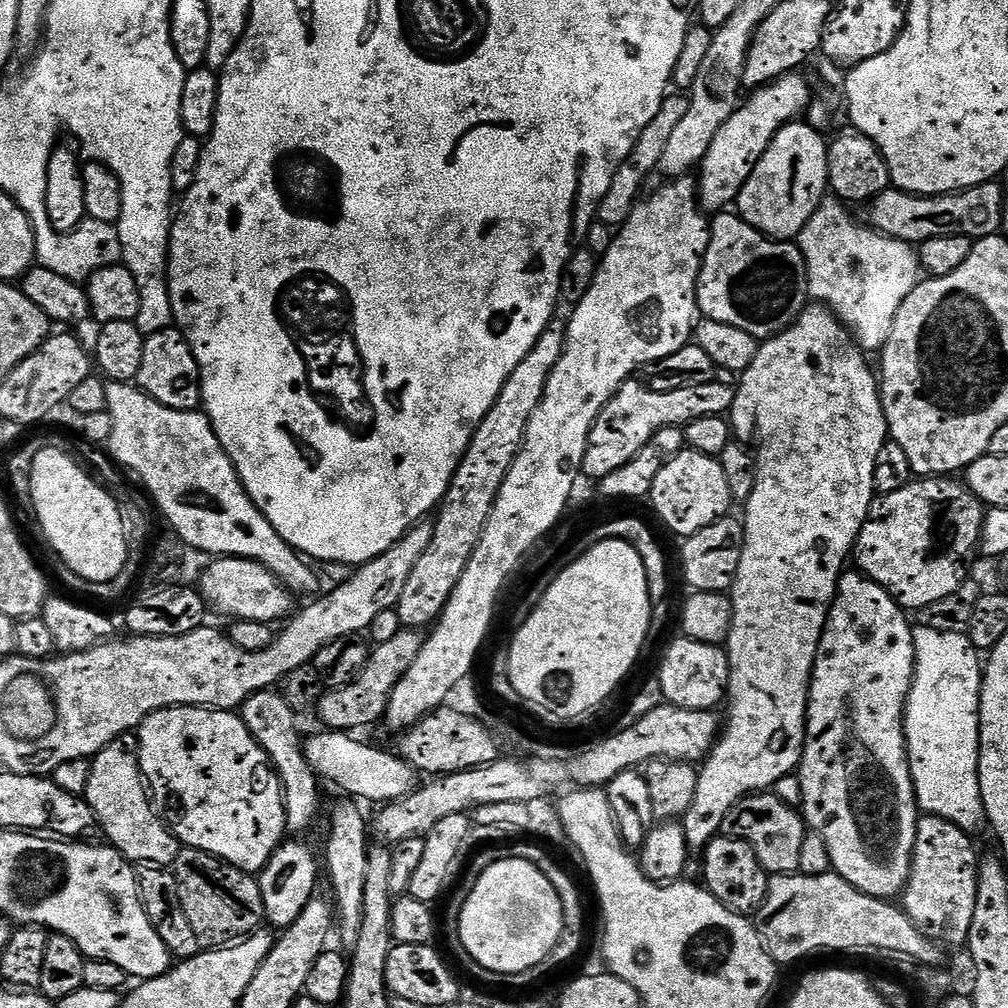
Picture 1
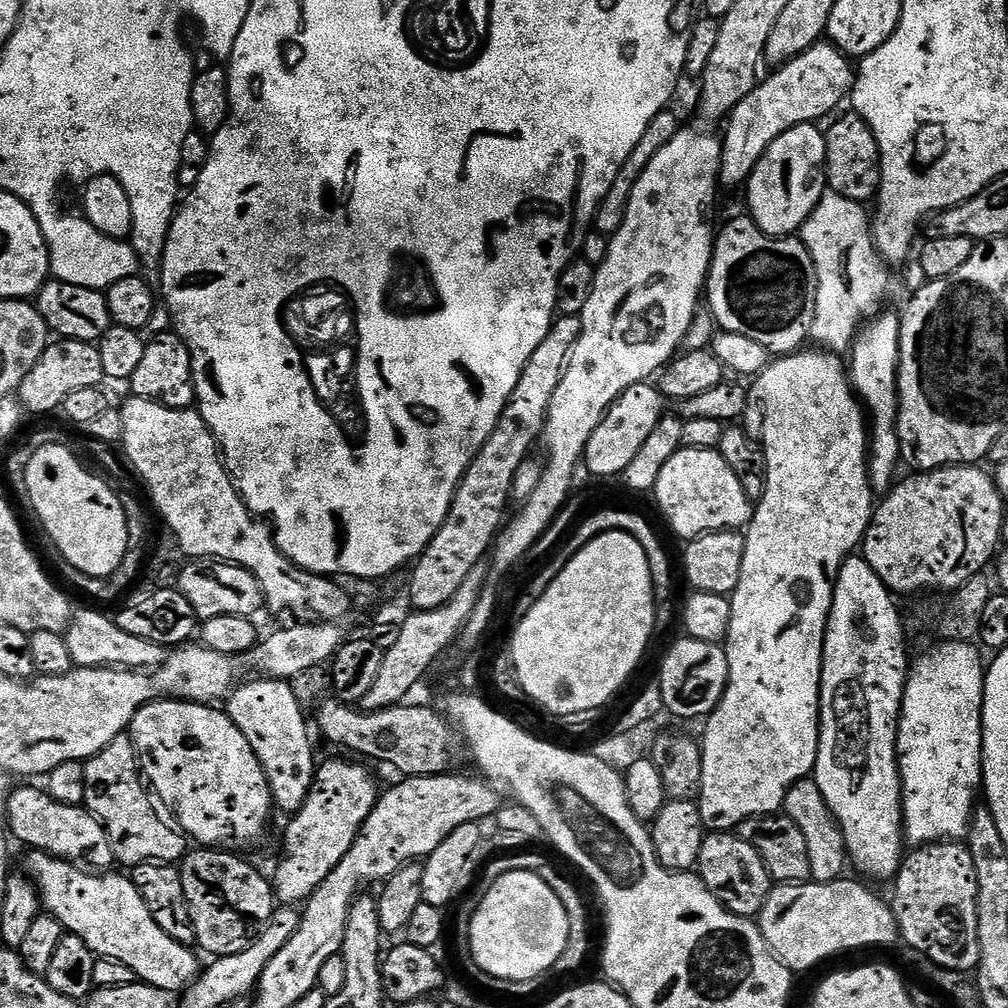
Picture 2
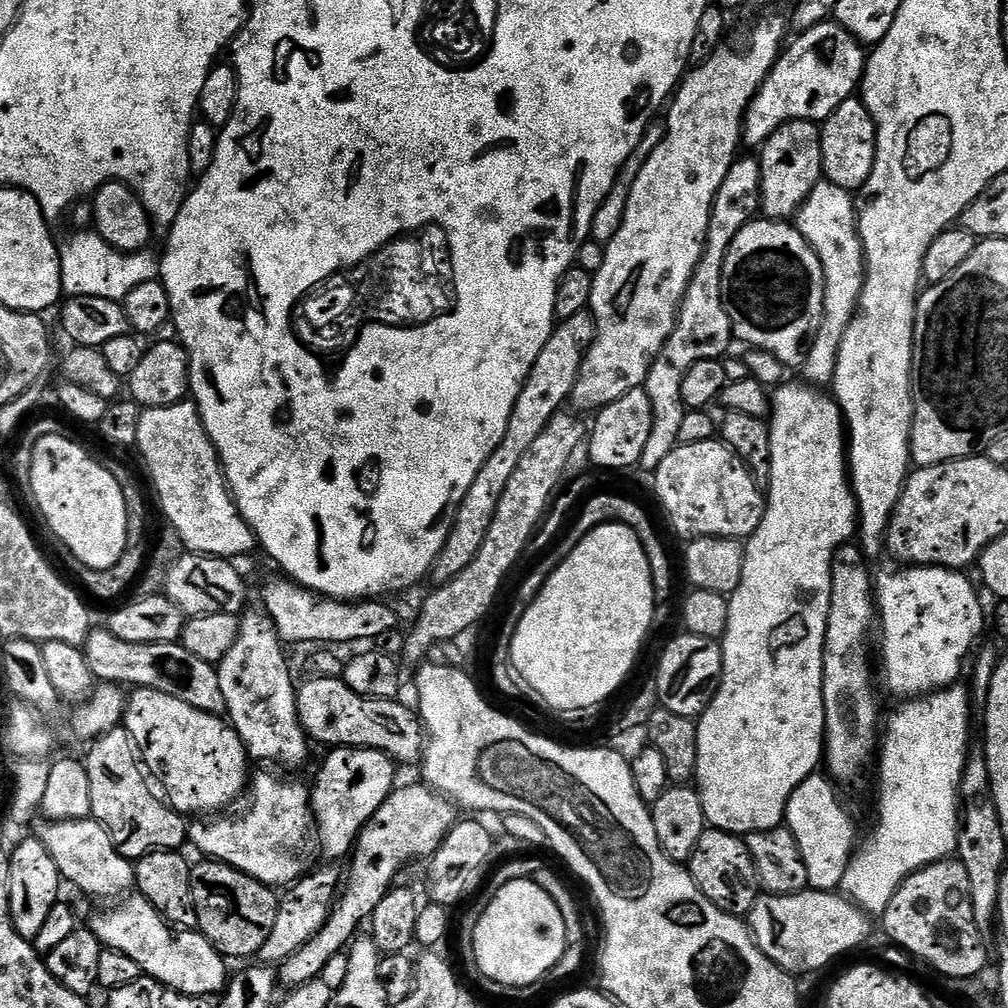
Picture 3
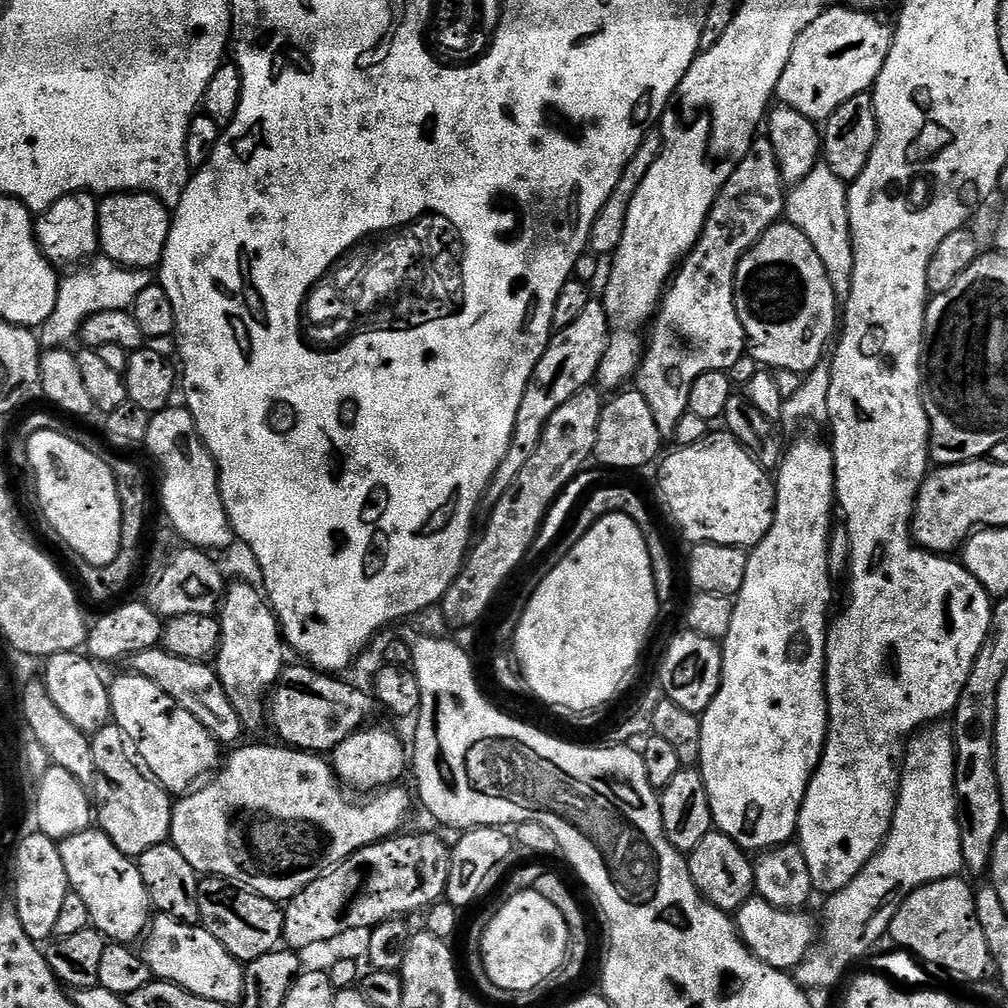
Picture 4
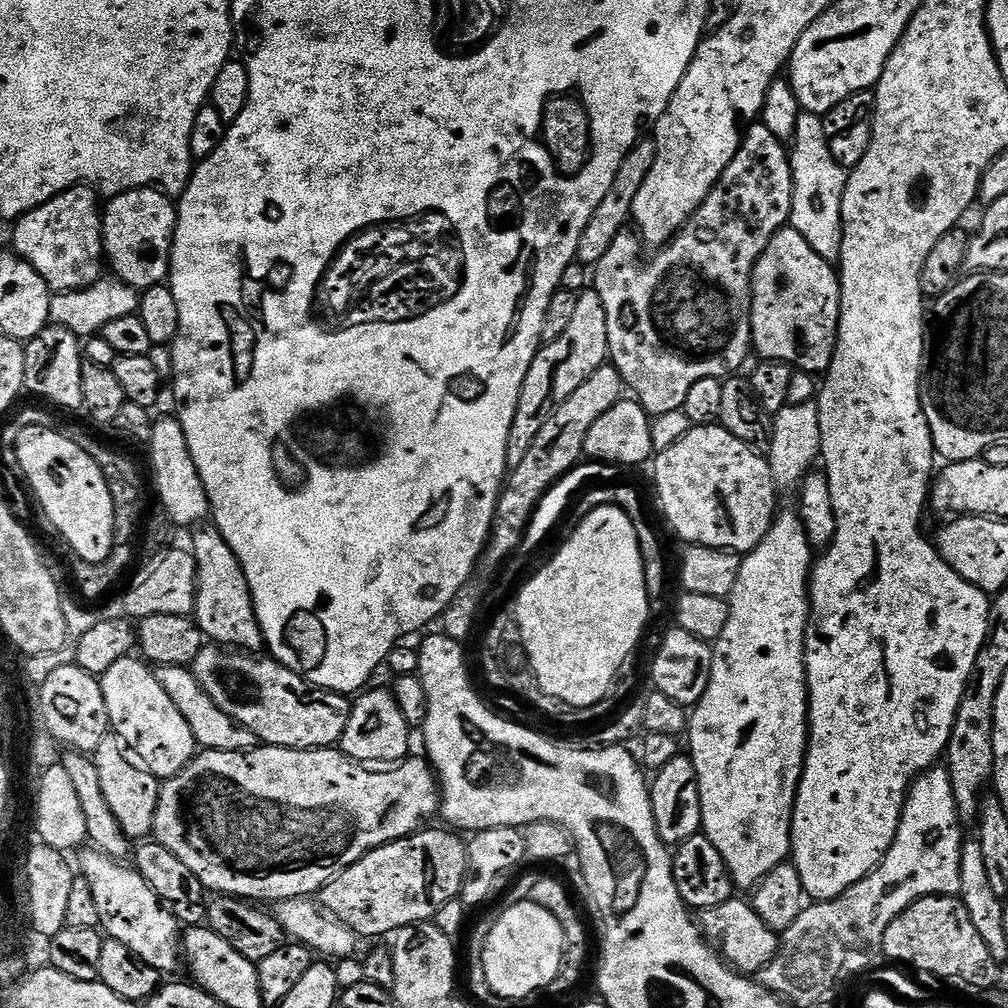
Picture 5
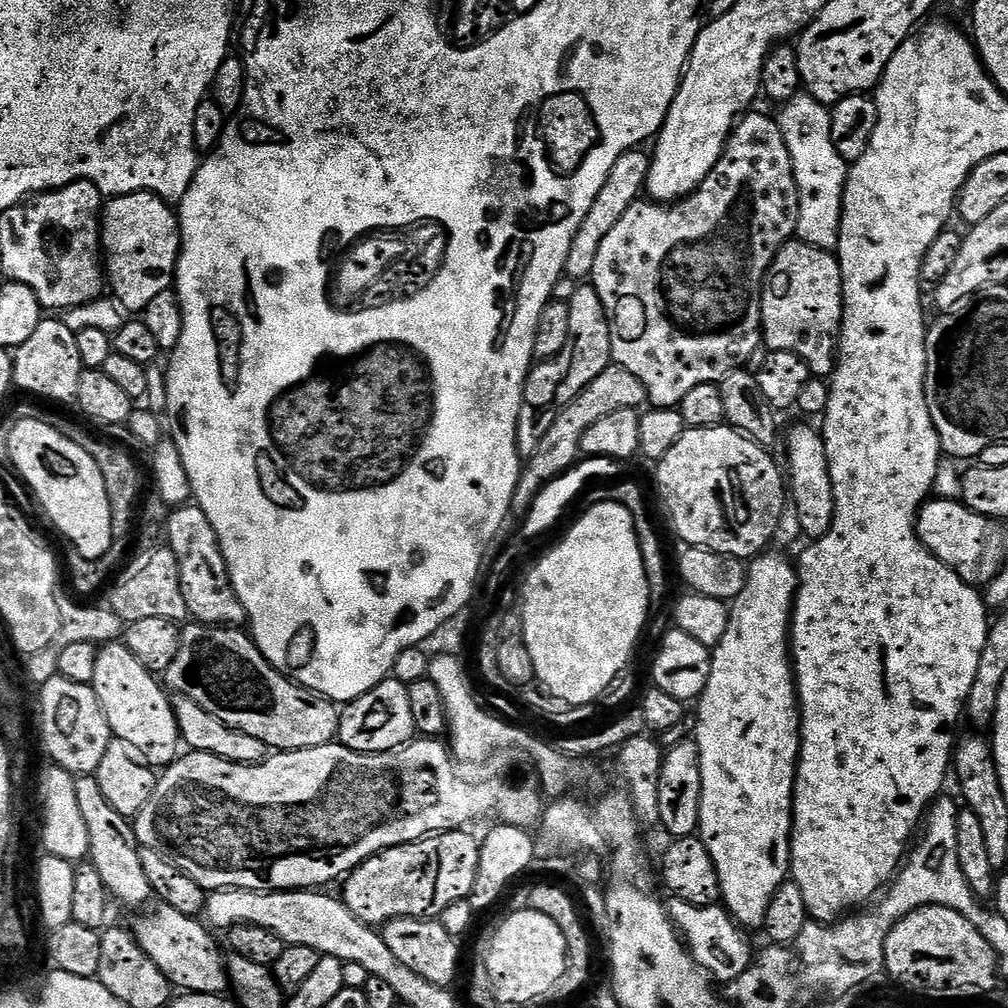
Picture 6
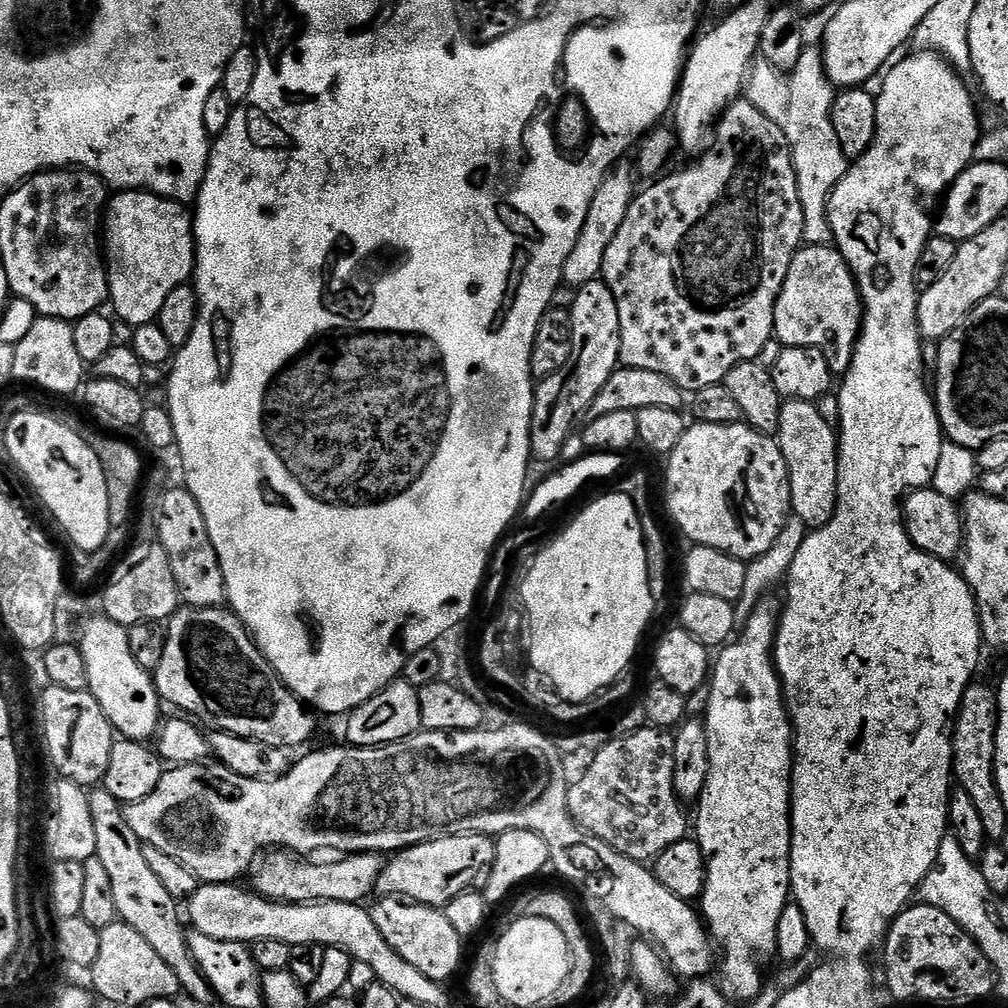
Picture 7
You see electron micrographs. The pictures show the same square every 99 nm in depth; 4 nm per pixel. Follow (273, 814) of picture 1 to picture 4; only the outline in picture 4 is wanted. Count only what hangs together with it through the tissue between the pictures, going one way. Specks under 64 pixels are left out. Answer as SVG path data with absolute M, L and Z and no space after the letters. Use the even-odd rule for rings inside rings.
M135 674L127 675L111 681L108 690L112 720L134 745L135 755L160 787L169 794L187 793L199 776L207 777L221 763L221 745L216 743L210 730L194 718L194 714L176 707L170 694L166 694L166 690L162 690L153 680Z

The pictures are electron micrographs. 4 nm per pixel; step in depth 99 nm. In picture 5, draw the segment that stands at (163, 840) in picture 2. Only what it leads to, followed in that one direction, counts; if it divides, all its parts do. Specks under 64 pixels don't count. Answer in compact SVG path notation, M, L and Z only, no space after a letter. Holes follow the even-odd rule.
M115 734L102 738L102 742L96 747L94 759L102 781L102 794L106 794L106 803L109 804L114 818L118 818L118 826L122 826L129 841L140 842L151 837L154 814L158 810L161 781L157 780L153 772L133 759L126 738Z

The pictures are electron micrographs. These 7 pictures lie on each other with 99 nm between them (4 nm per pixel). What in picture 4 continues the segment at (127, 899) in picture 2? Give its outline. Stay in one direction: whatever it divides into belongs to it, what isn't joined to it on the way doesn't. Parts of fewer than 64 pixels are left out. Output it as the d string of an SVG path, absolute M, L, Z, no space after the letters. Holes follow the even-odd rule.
M157 915L151 921L143 944L144 961L150 966L155 979L167 980L170 984L185 988L190 994L198 994L198 998L210 998L214 1002L222 1002L225 1006L239 1005L244 985L244 964L235 960L226 950L226 946L222 946L222 942L218 942L218 938L214 938L214 934L207 932L203 926L183 924L169 916Z

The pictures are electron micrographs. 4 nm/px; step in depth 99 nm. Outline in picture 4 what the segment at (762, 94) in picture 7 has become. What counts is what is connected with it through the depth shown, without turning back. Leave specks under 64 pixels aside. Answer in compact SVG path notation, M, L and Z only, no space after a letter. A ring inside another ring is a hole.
M817 166L811 168L802 182L798 182L787 193L786 196L786 220L793 224L806 238L810 238L810 246L814 246L814 251L818 253L818 258L822 258L822 266L826 266L826 274L834 286L837 297L847 297L852 285L852 271L854 270L854 254L852 253L852 235L850 234L850 222L848 221L848 189L845 181L834 174L834 170Z

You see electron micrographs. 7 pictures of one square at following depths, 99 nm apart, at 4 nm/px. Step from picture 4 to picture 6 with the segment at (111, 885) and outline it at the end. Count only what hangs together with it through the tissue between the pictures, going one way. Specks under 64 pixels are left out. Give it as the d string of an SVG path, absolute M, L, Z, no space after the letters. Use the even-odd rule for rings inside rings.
M160 904L158 910L160 912L152 912L137 922L134 935L142 950L146 950L146 954L150 954L150 958L154 958L158 968L166 974L173 989L211 996L227 993L230 981L226 960L223 955L220 957L220 948L211 936L213 933L203 923L200 925L201 921L195 916L178 914L178 910L165 904Z

